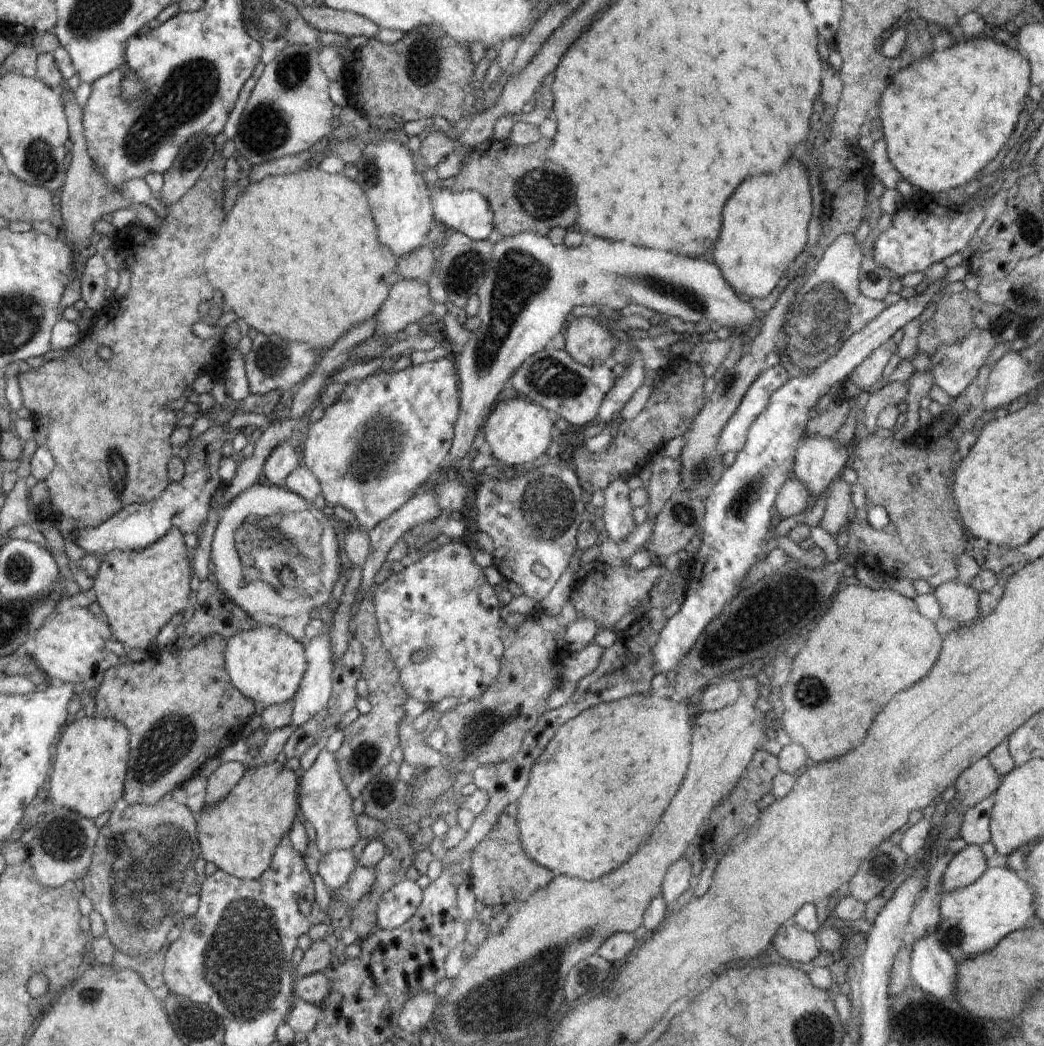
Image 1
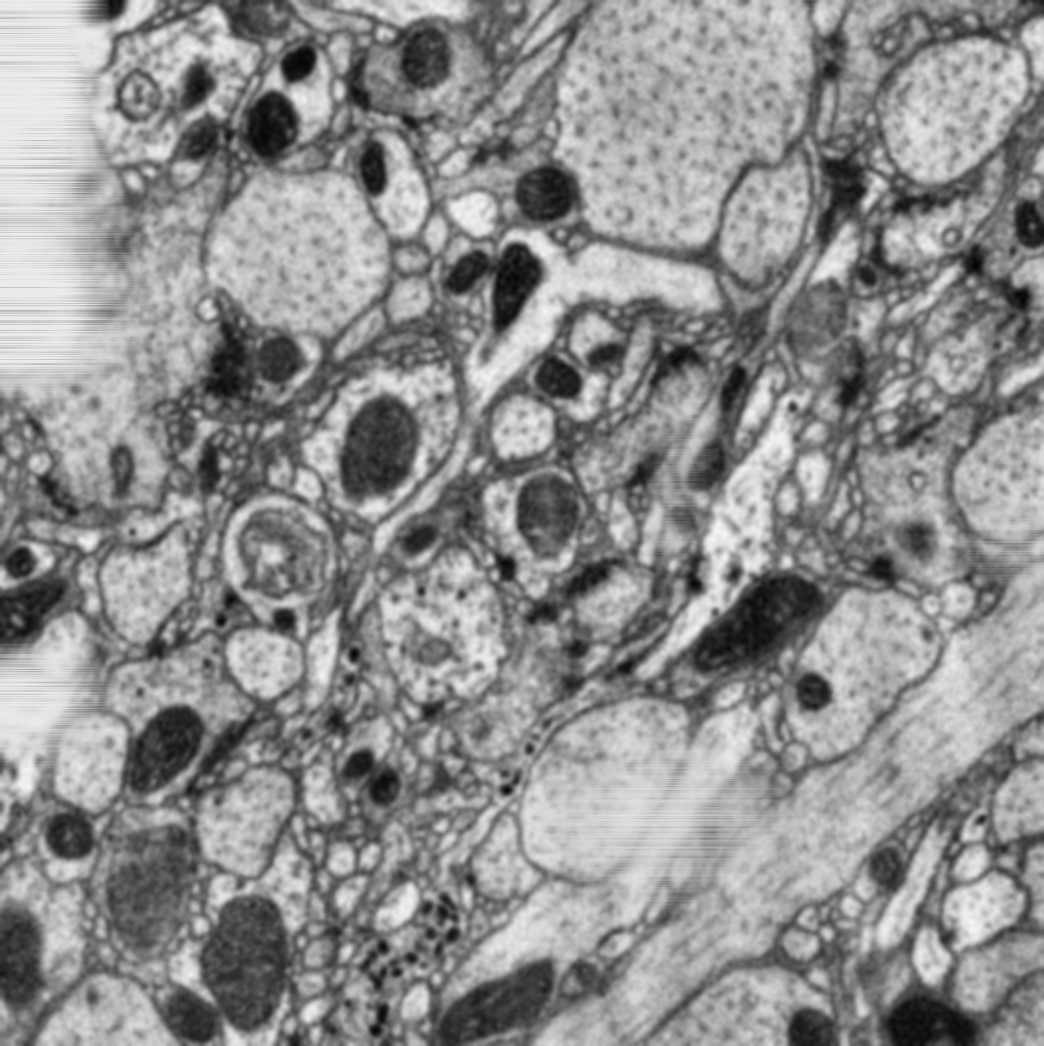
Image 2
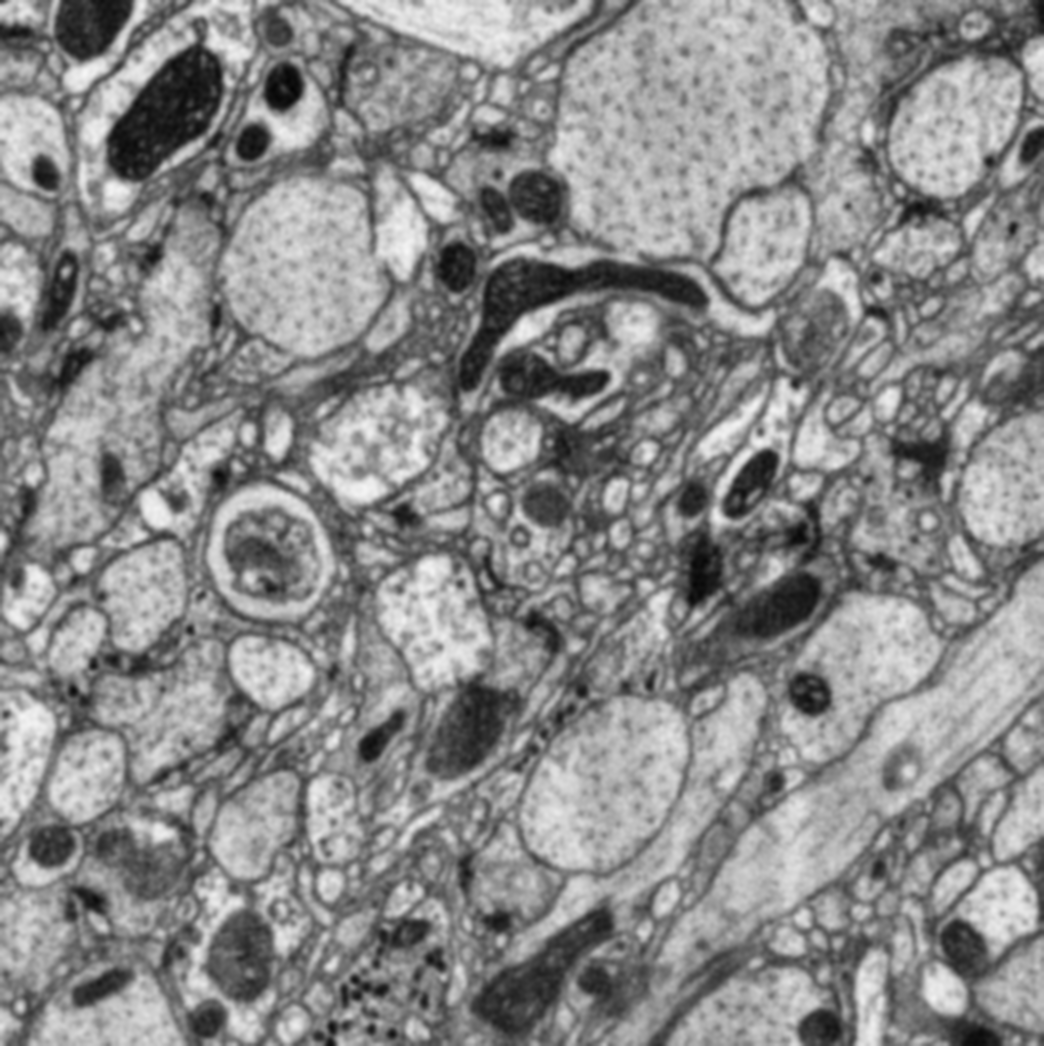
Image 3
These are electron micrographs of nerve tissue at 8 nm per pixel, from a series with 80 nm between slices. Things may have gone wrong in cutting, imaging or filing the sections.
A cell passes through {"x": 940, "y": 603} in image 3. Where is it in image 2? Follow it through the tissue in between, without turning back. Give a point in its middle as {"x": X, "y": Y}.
{"x": 959, "y": 600}

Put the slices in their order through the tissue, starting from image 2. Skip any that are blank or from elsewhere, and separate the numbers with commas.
2, 1, 3

